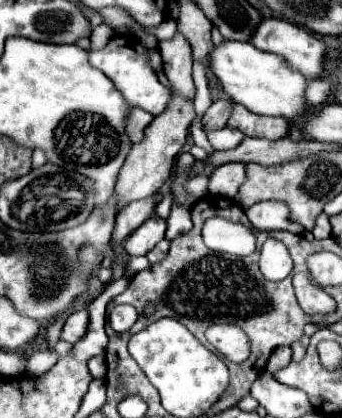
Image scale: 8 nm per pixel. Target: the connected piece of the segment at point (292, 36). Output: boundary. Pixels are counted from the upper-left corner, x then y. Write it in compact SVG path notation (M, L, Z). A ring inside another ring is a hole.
M262 17L262 21L256 25L256 29L254 29L252 37L250 37L250 43L260 51L268 51L268 53L276 53L276 55L284 57L284 61L292 69L302 71L302 75L306 79L318 79L322 75L322 71L324 71L324 63L322 63L324 61L324 51L326 51L324 43L316 35L312 35L312 33L304 31L302 27L292 25L292 23L284 21L284 19Z

